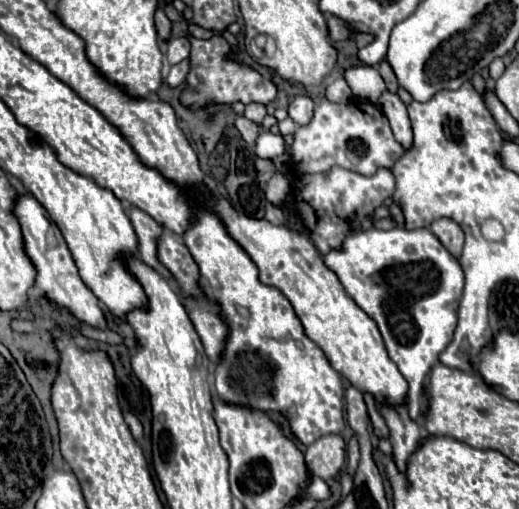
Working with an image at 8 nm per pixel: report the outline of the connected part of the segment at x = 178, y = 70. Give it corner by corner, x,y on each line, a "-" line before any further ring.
182,60
180,64
174,64
174,66
172,66
166,82
168,82
170,86
178,86
178,84
182,84
182,82
186,80
188,72
190,72
190,60

